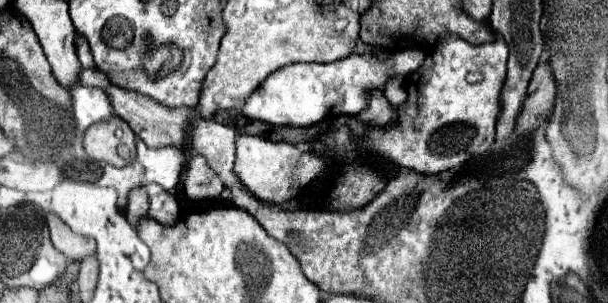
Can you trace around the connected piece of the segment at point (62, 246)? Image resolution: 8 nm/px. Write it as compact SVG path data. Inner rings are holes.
M49 216L47 224L51 230L53 246L59 252L63 252L71 262L81 262L95 254L95 242L89 238L81 238L73 234L71 230L67 230L67 226L57 216Z

